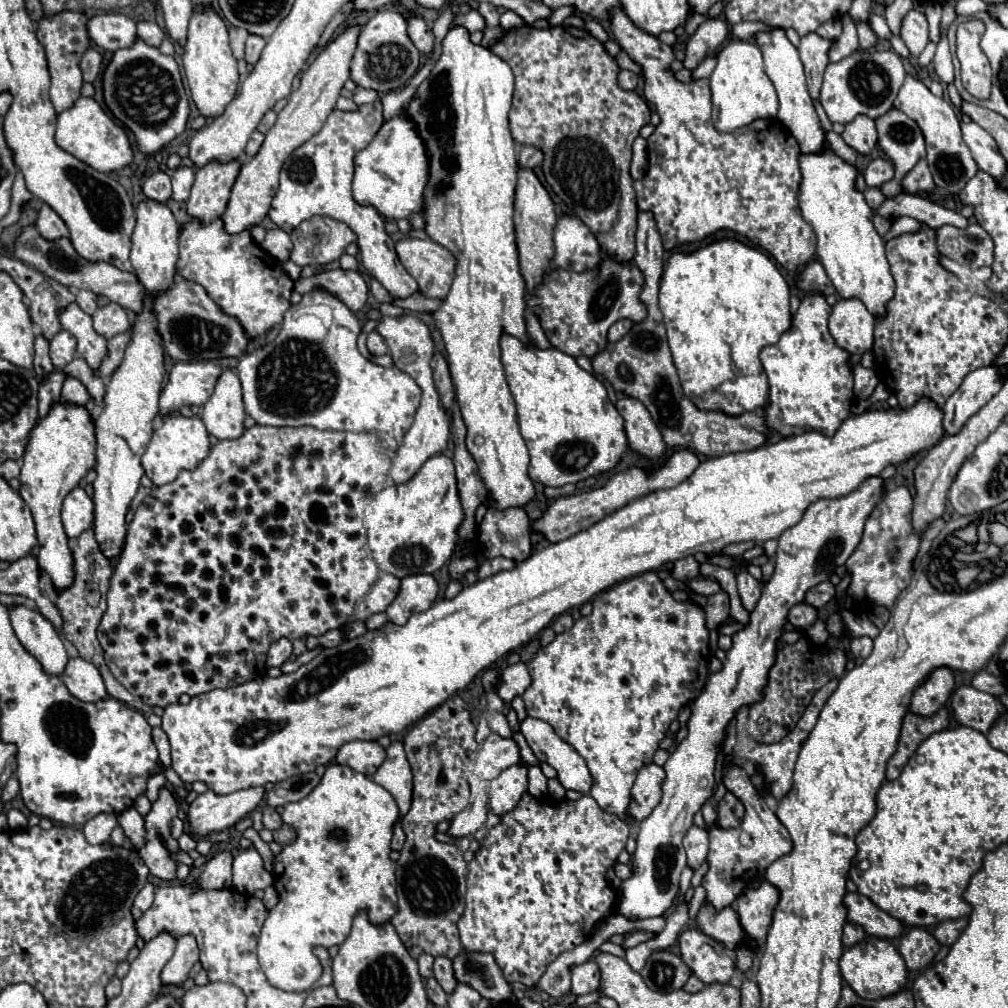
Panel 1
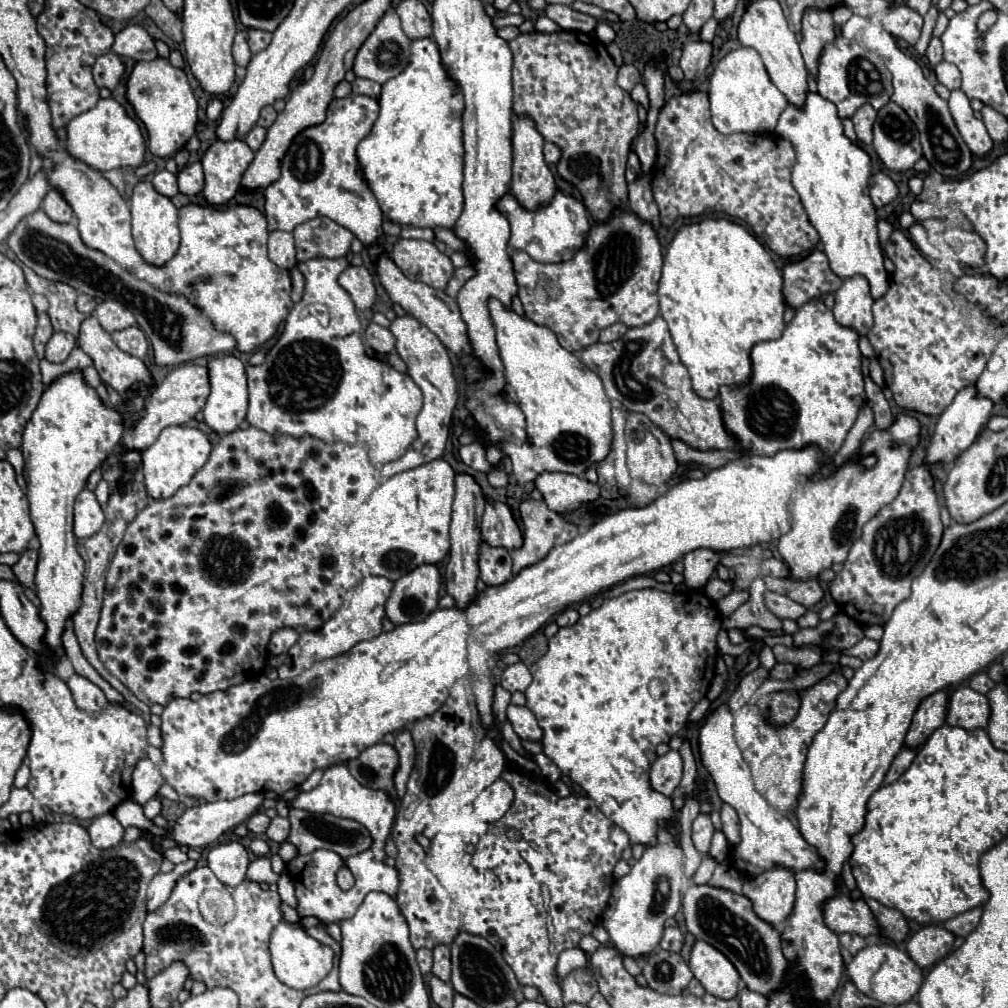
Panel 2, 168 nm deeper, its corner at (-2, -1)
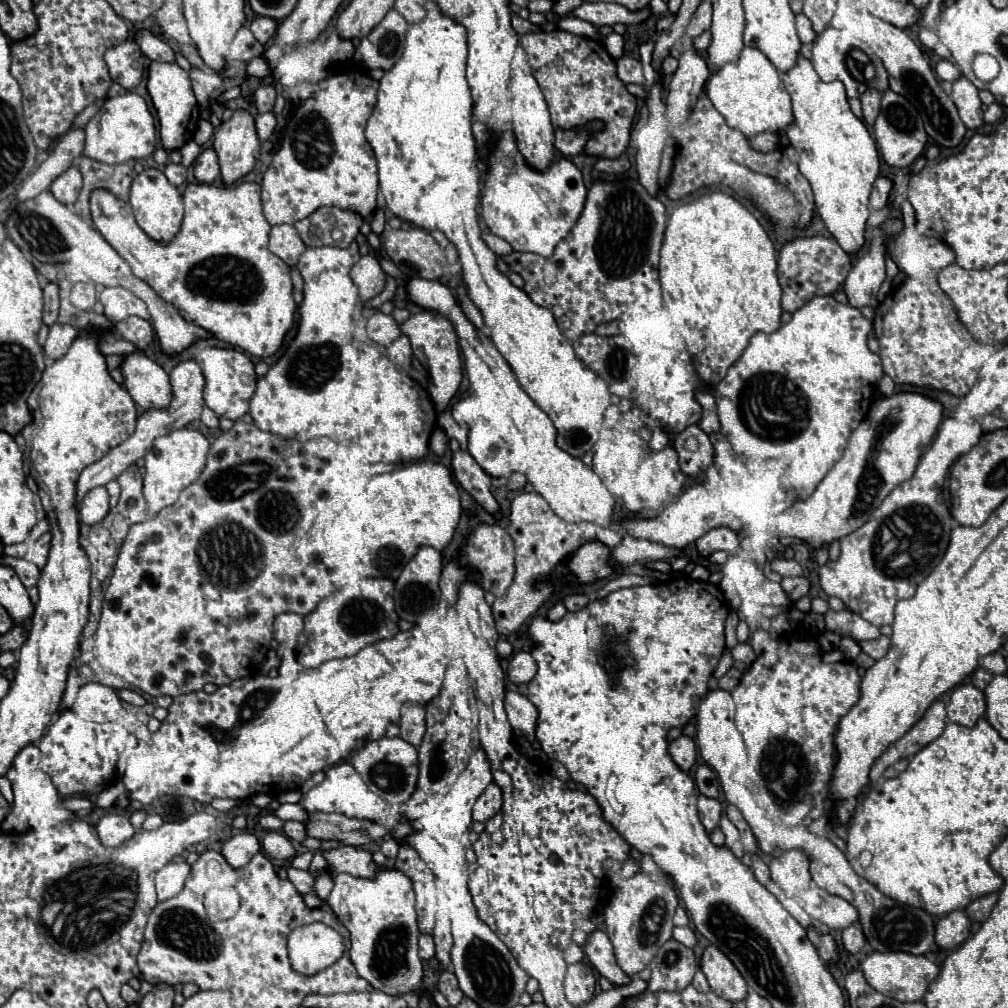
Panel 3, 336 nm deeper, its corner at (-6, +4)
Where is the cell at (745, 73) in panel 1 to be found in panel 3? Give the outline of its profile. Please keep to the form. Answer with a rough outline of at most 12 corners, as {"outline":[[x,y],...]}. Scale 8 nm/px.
{"outline":[[744,47],[706,95],[726,125],[782,133],[790,97],[768,57]]}

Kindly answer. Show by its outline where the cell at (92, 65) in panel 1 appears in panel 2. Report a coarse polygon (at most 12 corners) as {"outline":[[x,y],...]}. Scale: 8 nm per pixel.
{"outline":[[116,52],[100,56],[92,68],[98,88],[114,90],[126,72]]}

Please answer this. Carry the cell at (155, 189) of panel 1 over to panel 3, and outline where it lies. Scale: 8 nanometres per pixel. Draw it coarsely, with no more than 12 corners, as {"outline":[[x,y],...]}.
{"outline":[[168,163],[164,175],[172,185],[182,185],[186,169]]}

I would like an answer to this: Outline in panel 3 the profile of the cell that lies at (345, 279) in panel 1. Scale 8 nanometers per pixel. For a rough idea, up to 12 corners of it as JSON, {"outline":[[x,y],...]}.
{"outline":[[374,255],[362,257],[350,277],[370,301],[384,289],[386,273]]}

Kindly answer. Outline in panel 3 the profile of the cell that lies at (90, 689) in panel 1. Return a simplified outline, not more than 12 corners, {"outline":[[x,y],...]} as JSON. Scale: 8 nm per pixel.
{"outline":[[86,683],[72,711],[90,721],[116,721],[122,701],[116,691]]}

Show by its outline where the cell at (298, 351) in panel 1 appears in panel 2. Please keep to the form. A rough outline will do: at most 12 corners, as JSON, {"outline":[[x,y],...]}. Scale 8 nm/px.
{"outline":[[346,258],[306,288],[264,364],[248,424],[406,454],[422,392],[370,358]]}

